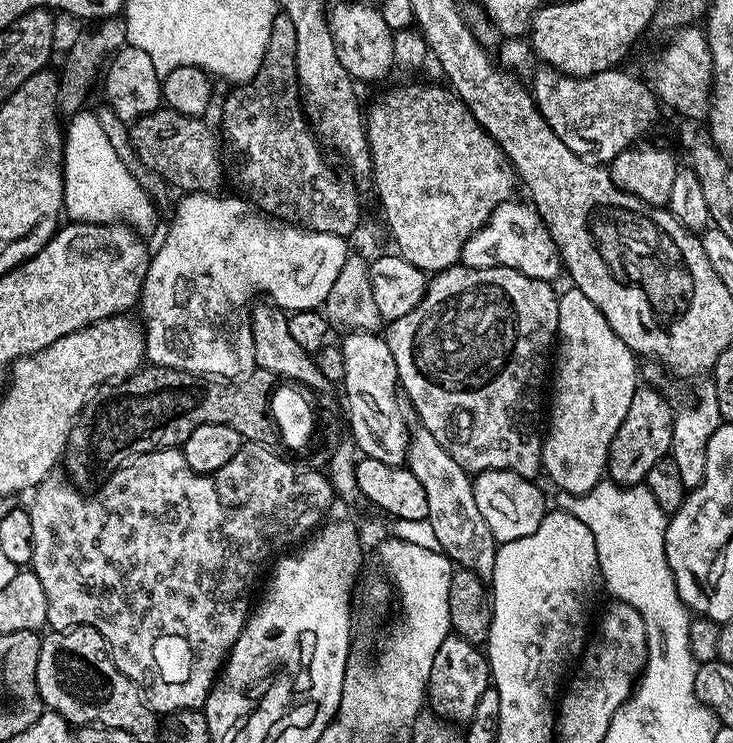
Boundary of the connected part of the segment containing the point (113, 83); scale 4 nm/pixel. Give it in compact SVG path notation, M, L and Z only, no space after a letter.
M131 46L121 47L111 60L103 73L102 84L104 80L104 92L108 95L107 103L118 114L118 118L126 122L135 122L140 117L148 116L161 107L160 84L164 84L163 103L167 107L187 116L203 117L205 115L204 111L207 110L208 103L212 100L211 82L213 81L203 68L182 66L163 77L162 80L162 77L154 70L154 62L150 62L150 54Z

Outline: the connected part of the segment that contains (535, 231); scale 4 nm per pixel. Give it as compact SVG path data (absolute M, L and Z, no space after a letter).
M509 198L497 206L490 214L488 221L464 243L460 255L460 264L466 268L513 268L530 278L538 278L549 282L555 281L556 275L561 275L562 261L556 251L556 243L548 232L544 219L536 213L531 203L515 204L515 199Z

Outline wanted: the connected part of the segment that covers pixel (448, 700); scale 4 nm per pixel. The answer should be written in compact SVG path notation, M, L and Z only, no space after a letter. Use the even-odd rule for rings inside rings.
M450 634L438 646L438 654L434 654L434 662L430 662L430 678L426 689L426 704L431 711L442 719L451 721L457 726L467 725L470 718L474 718L474 710L478 706L478 698L490 687L490 673L488 657L477 645L466 642L462 637Z

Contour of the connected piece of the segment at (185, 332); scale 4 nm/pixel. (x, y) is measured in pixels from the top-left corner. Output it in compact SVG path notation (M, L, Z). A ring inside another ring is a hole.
M190 192L179 197L181 200L176 204L176 213L172 216L172 225L169 226L168 233L165 234L164 241L160 244L160 249L157 252L155 249L151 253L148 262L148 273L140 291L138 312L144 315L142 331L144 333L146 356L155 367L177 368L179 372L194 372L205 378L223 378L225 381L232 382L237 378L247 377L258 364L258 357L254 354L254 338L252 337L252 322L250 319L250 305L257 299L255 296L259 292L268 292L267 299L275 304L277 308L284 309L285 313L288 314L319 309L323 305L324 299L330 294L330 289L334 286L334 281L338 279L338 273L342 270L342 266L346 266L346 258L350 254L350 248L348 248L349 241L338 234L313 232L311 228L269 218L255 204L245 199L243 195L220 195L216 192Z

